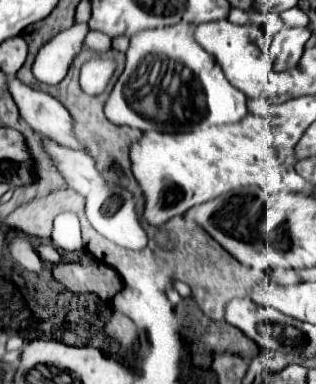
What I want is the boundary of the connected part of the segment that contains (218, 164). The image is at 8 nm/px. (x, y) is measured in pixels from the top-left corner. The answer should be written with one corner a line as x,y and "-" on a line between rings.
249,114
235,124
210,126
204,126
205,120
191,132
143,132
131,146
131,170
145,196
143,220
147,224
161,226
195,204
203,204
237,186
261,186
271,192
283,188
267,118

